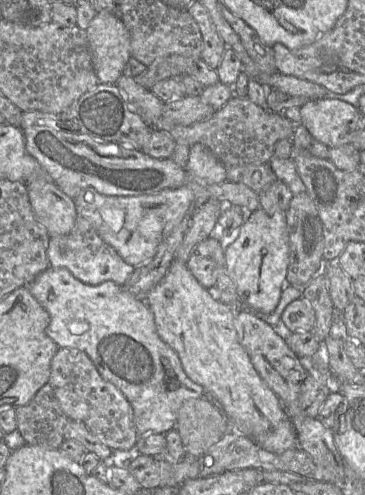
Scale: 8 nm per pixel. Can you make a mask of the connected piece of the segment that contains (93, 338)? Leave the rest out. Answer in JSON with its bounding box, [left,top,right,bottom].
[28,266,205,436]

